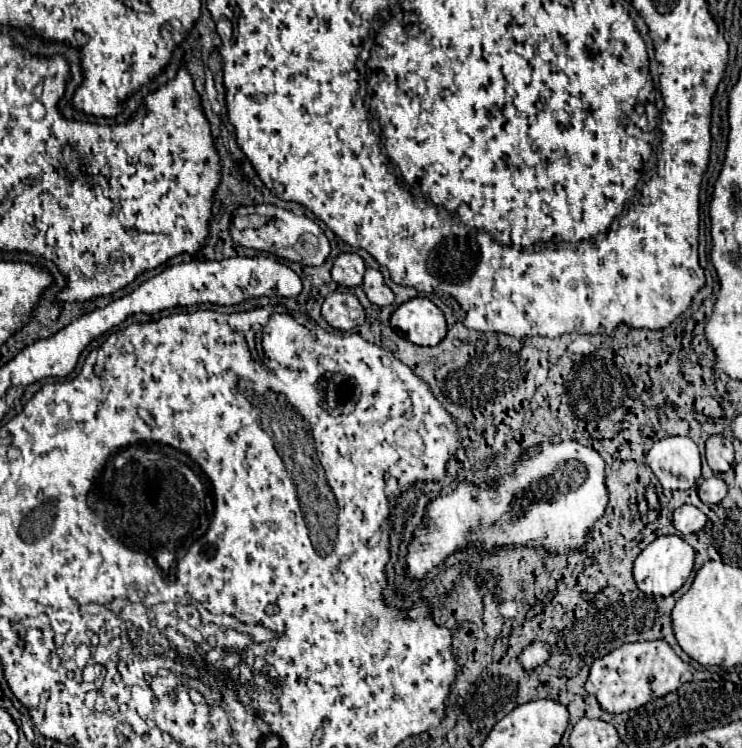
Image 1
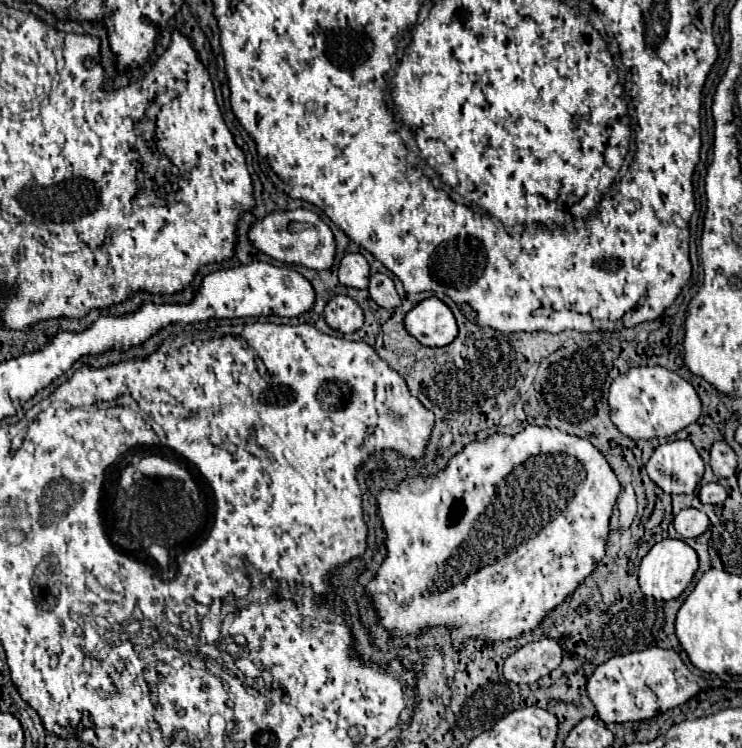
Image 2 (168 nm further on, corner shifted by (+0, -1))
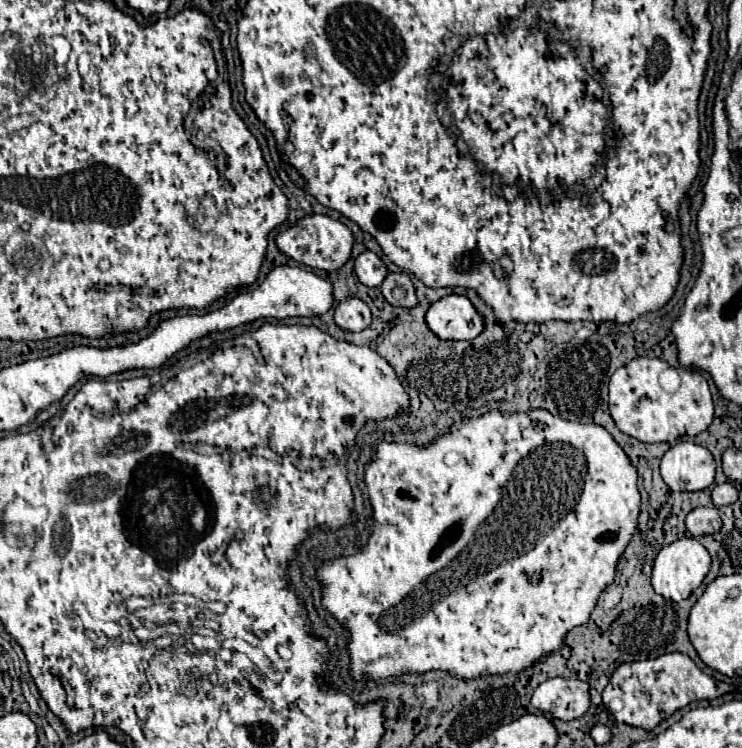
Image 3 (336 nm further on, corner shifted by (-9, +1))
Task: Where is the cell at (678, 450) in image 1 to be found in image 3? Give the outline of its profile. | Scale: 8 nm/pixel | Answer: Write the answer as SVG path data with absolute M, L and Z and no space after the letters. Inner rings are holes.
M681 441L661 459L661 477L673 491L701 491L713 483L715 461L703 445Z

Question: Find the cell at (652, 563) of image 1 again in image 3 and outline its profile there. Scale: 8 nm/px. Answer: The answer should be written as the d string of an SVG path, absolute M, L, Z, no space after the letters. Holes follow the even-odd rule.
M679 539L673 541L671 545L665 545L655 557L651 583L655 593L663 595L667 601L683 601L703 583L709 567L711 567L711 557L697 539Z

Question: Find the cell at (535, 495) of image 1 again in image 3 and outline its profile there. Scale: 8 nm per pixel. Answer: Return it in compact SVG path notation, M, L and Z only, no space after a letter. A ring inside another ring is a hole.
M545 409L511 415L493 411L477 419L455 423L449 435L439 437L433 445L425 449L407 443L383 441L375 447L375 451L375 461L365 469L365 483L369 489L369 501L373 505L375 519L373 535L369 537L369 543L361 553L351 557L339 557L335 561L325 561L317 571L319 581L325 587L323 605L329 609L329 613L333 613L351 629L353 641L349 643L349 651L353 679L385 679L405 671L425 673L429 669L441 669L449 671L459 679L471 679L479 675L495 675L509 671L519 673L521 669L527 669L539 657L557 651L567 629L589 621L599 593L609 583L613 583L615 565L637 529L637 515L641 507L641 497L637 491L637 471L625 451L599 425L565 421Z

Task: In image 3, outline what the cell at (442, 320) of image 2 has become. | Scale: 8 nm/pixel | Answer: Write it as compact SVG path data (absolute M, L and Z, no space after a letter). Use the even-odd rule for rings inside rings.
M447 295L435 301L427 315L427 327L443 341L473 339L481 333L481 317L473 309L471 301L463 295Z

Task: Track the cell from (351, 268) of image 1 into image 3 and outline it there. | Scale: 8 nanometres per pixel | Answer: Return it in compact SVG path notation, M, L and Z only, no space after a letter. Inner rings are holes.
M363 251L357 259L355 259L355 275L359 277L359 281L367 287L379 287L381 281L387 275L387 269L383 265L383 261L373 253L373 251Z

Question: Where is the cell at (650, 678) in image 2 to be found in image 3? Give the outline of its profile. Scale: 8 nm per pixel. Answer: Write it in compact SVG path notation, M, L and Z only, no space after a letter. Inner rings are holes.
M665 653L655 659L621 663L603 689L603 705L617 723L627 723L651 731L677 709L683 709L693 701L715 699L717 695L715 679L705 675L687 655Z

